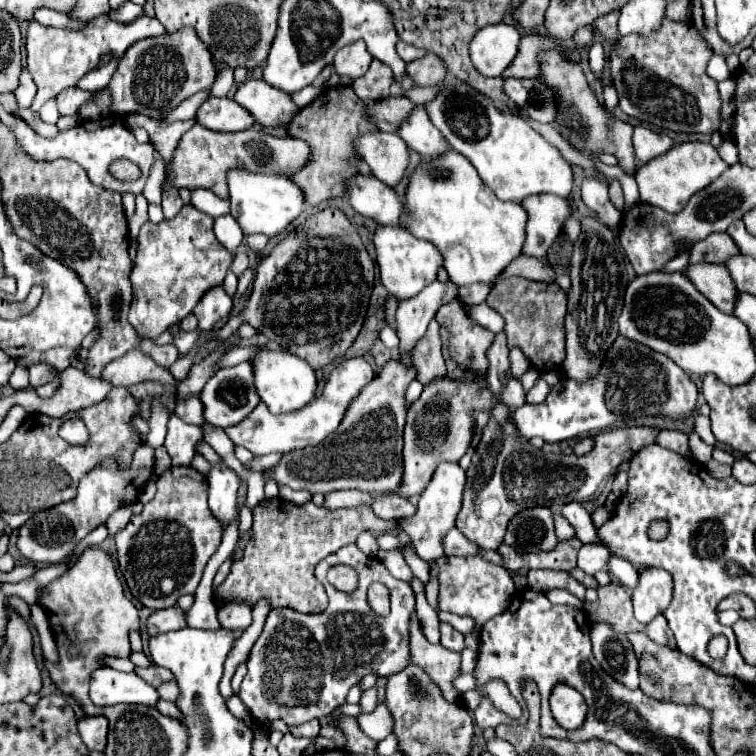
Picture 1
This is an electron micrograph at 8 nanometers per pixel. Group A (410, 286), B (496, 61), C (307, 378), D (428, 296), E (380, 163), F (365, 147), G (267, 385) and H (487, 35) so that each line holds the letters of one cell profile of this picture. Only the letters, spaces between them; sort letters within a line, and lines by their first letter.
A
B H
C G
D
E F

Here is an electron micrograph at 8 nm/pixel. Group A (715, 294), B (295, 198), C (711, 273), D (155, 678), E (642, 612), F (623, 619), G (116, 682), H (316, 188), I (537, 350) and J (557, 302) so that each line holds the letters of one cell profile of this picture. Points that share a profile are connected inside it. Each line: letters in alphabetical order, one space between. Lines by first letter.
A C
B
D
E
F
G
H
I J

